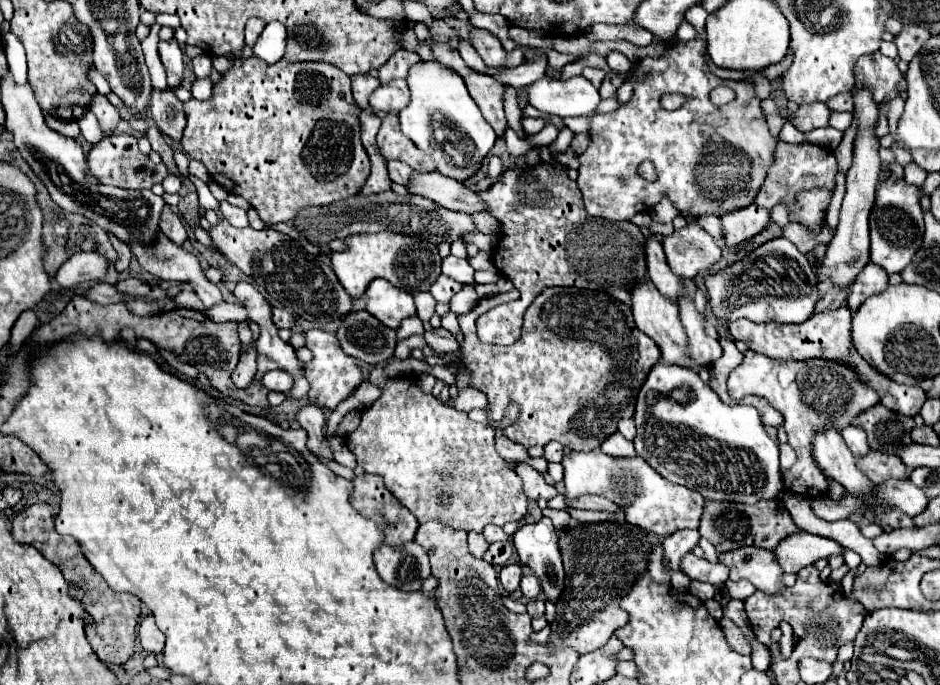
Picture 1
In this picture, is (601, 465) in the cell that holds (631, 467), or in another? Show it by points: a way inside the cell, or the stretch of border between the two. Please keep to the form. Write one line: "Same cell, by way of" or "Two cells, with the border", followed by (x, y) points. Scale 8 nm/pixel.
Same cell, by way of (616, 465)

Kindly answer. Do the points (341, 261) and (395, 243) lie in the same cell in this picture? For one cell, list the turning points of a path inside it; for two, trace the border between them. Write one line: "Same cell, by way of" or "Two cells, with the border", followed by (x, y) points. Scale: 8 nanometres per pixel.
Same cell, by way of (391, 251)

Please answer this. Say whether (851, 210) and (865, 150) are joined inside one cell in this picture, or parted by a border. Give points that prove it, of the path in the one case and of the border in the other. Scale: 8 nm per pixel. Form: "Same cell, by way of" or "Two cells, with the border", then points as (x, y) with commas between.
Same cell, by way of (861, 181)

